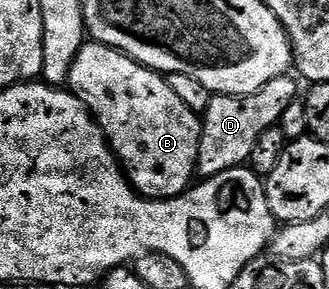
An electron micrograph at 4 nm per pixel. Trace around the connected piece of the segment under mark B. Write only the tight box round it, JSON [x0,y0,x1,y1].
[67,43,201,201]

